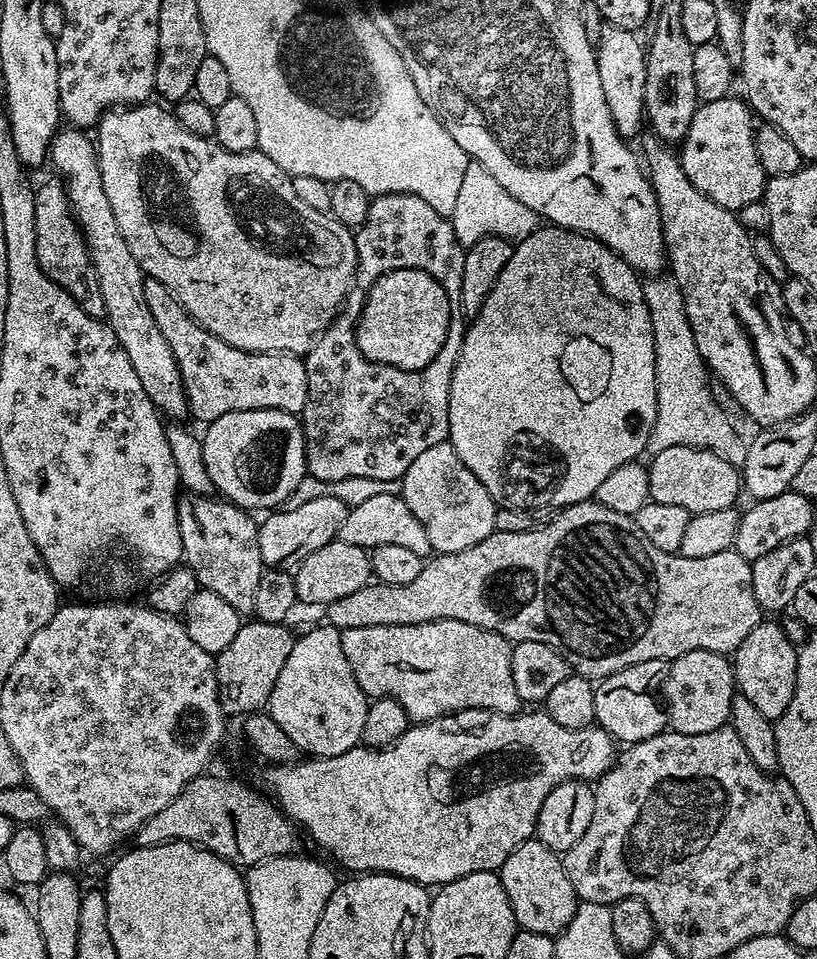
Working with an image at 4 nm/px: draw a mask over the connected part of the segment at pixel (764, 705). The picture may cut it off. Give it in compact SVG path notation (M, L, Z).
M761 619L760 623L754 626L754 630L750 630L746 638L742 638L742 646L738 646L734 653L732 673L736 676L739 695L747 698L760 713L766 714L768 720L775 722L786 710L786 706L790 706L790 698L794 698L796 675L798 674L798 648L790 642L790 638L784 632L783 623L775 624L772 620L775 619Z

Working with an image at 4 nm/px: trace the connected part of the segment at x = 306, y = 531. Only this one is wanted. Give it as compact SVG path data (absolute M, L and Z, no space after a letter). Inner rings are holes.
M327 495L322 498L310 498L310 502L305 502L302 506L296 507L295 510L276 510L265 515L268 517L264 521L261 519L258 524L258 550L262 554L265 569L283 569L285 566L295 566L310 554L314 554L314 550L318 550L337 539L342 530L342 522L346 522L348 510L348 505L343 504L338 498Z

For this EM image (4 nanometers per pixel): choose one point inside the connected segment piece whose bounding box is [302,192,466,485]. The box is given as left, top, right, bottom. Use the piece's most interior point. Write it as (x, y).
(362, 420)

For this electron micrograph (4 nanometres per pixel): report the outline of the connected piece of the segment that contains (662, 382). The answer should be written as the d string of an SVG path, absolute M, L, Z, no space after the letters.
M656 274L643 281L644 301L650 310L650 326L654 330L654 362L656 363L656 421L650 430L647 451L655 454L662 450L670 450L670 446L690 446L710 450L718 454L718 458L726 458L730 466L743 469L746 462L748 440L740 437L740 432L728 421L726 413L720 409L712 388L708 385L710 373L704 359L698 354L698 346L694 342L694 330L690 326L690 318L686 318L686 302L682 298L682 290L668 274Z

